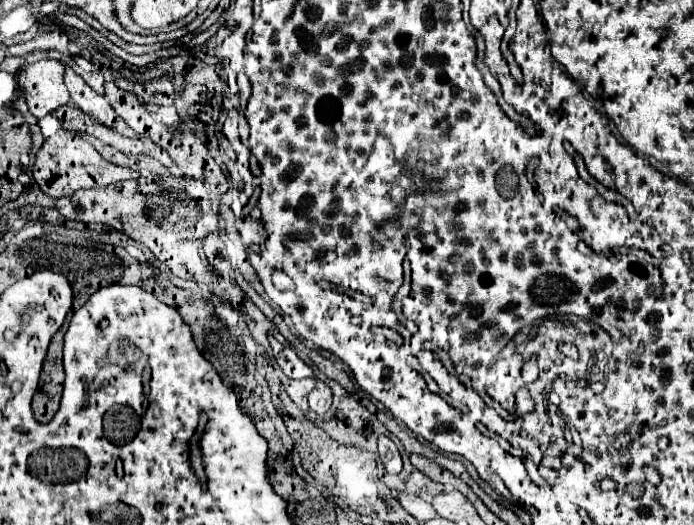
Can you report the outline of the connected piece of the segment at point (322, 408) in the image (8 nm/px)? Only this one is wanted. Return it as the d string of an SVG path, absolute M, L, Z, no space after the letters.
M318 381L316 387L312 389L308 401L310 401L310 409L316 411L320 417L322 417L326 411L330 411L330 409L332 409L332 389L328 387L328 383Z

